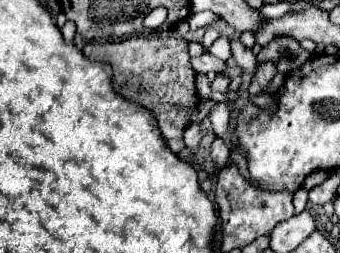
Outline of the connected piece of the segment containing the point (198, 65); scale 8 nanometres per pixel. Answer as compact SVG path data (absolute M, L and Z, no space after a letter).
M203 53L201 57L197 57L197 59L191 59L191 65L193 65L193 69L196 73L208 73L210 71L215 71L215 73L219 73L219 75L223 75L226 69L226 63L223 61L219 61L216 57L211 57L209 53Z

